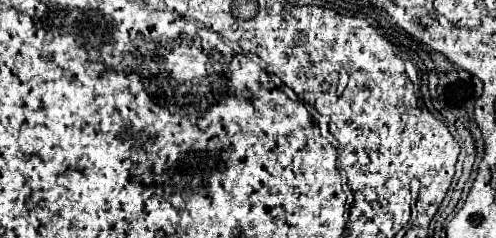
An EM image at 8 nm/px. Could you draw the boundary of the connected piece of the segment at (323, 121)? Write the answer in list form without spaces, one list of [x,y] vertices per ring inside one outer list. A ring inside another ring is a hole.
[[[321,114],[319,115],[319,117],[315,117],[315,116],[312,117],[314,117],[314,121],[318,123],[318,127],[320,129],[320,133],[322,137],[324,137],[324,139],[328,139],[328,141],[332,143],[332,146],[337,150],[338,147],[340,147],[340,144],[338,143],[338,140],[332,135],[332,133],[330,133],[330,129],[329,129],[330,118],[328,116]]]

